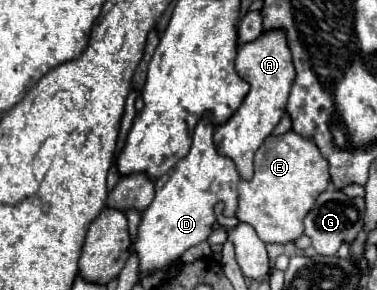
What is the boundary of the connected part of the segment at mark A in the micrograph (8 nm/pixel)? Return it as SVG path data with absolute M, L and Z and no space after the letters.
M283 28L265 30L259 38L241 44L235 60L235 70L249 82L251 88L241 106L237 108L237 112L227 122L215 128L215 146L223 156L235 162L241 178L251 178L253 156L285 114L289 90L295 80L295 66L287 44L287 32Z

